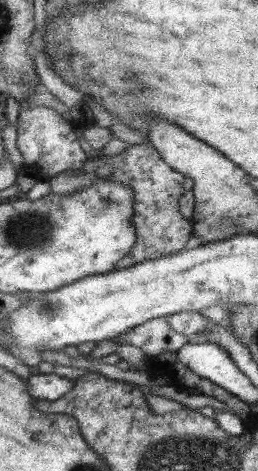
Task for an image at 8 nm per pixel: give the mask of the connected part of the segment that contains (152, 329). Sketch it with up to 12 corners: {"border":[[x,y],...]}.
{"border":[[167,317],[151,319],[117,337],[145,356],[178,351],[188,337]]}

